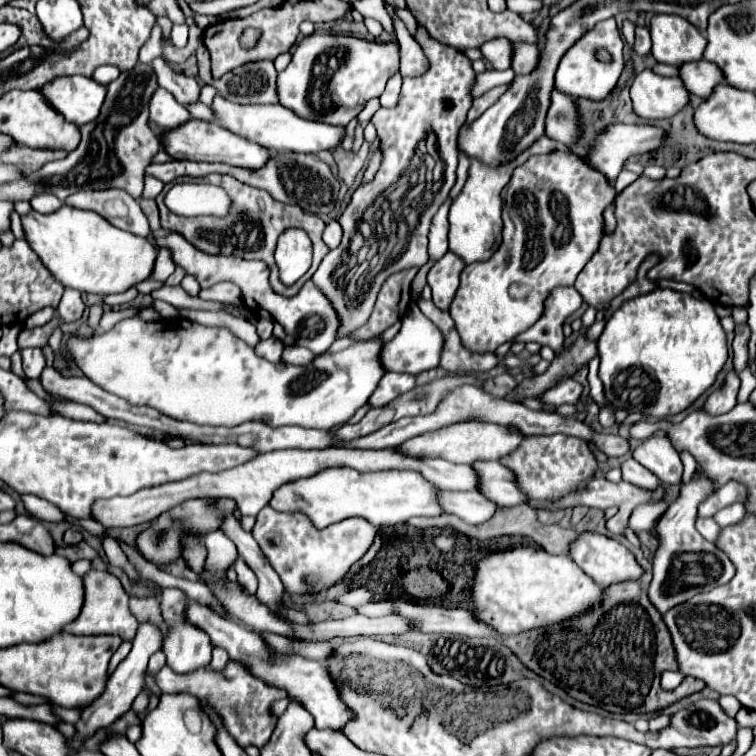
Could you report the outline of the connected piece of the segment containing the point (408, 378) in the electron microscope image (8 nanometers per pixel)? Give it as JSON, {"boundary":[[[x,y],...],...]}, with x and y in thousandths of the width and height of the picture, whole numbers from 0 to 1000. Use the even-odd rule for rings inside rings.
{"boundary":[[[512,493],[504,507],[499,509],[496,520],[491,522],[488,533],[491,538],[507,538],[515,530],[520,530],[525,522],[541,517],[549,512],[549,496],[541,493]]]}

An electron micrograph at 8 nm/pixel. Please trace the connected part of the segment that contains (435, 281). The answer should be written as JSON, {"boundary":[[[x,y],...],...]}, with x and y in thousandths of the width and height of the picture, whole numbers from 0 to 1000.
{"boundary":[[[591,332],[583,345],[578,345],[573,351],[573,356],[567,358],[565,364],[565,372],[567,372],[567,380],[573,385],[573,401],[591,411],[599,393],[602,393],[602,385],[607,380],[607,364],[612,358],[612,345],[607,345],[607,340],[602,340],[602,335]]]}

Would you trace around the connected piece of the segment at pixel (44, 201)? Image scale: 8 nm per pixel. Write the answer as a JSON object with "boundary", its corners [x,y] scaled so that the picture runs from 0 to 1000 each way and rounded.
{"boundary":[[[52,255],[52,261],[41,263],[41,274],[52,282],[67,282],[70,276],[78,276],[83,269],[70,261],[70,255]]]}

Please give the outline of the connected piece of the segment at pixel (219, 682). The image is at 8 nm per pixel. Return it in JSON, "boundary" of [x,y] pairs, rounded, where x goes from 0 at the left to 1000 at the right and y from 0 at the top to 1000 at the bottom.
{"boundary":[[[303,874],[303,880],[295,888],[282,888],[279,882],[274,882],[274,885],[250,890],[250,893],[234,893],[218,880],[216,885],[208,888],[205,903],[208,903],[213,919],[218,919],[218,917],[255,917],[263,925],[276,925],[279,933],[284,935],[284,940],[295,948],[300,967],[311,975],[311,980],[319,988],[327,988],[327,985],[348,988],[356,980],[356,975],[364,964],[364,956],[366,956],[366,948],[358,943],[356,933],[364,925],[380,922],[377,914],[351,906],[345,898],[337,898],[335,893],[329,893],[327,885],[311,874]]]}

